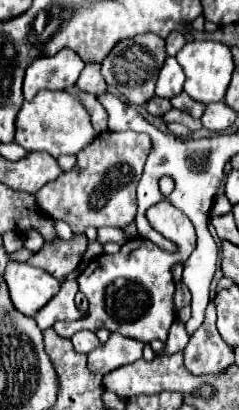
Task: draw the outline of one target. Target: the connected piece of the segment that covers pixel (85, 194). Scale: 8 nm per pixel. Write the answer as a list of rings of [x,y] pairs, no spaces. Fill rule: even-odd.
[[[99,133],[77,153],[77,163],[71,171],[37,191],[37,203],[55,219],[65,221],[73,233],[83,233],[87,227],[125,229],[135,219],[135,187],[141,179],[149,151],[151,139],[145,133]]]

